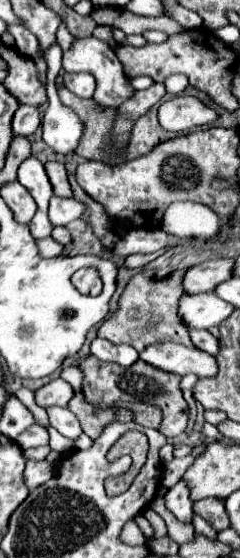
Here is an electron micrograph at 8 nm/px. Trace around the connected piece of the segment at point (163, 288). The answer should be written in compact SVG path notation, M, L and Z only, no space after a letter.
M149 269L133 275L131 281L127 283L125 291L119 297L117 311L101 323L97 335L115 345L121 345L121 343L131 345L139 353L147 345L153 345L159 341L173 341L173 343L193 347L193 343L189 339L189 329L177 315L179 299L183 295L183 275L185 275L185 271L173 271L169 277L157 279L155 271L149 271Z

